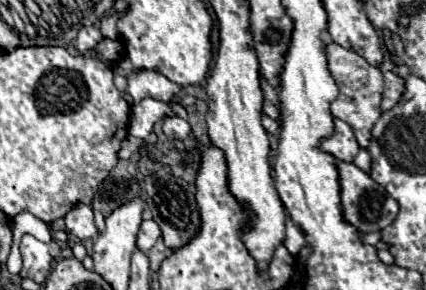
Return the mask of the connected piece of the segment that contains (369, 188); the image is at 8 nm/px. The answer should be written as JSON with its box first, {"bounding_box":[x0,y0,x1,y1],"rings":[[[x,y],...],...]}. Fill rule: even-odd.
{"bounding_box":[335,160,399,234],"rings":[[[337,160],[335,162],[337,170],[339,170],[339,194],[341,194],[341,208],[343,208],[343,220],[351,226],[355,226],[361,234],[369,234],[369,232],[377,232],[385,226],[389,226],[399,210],[399,204],[389,196],[389,192],[379,186],[367,172],[359,170],[355,164],[347,164]]]}

